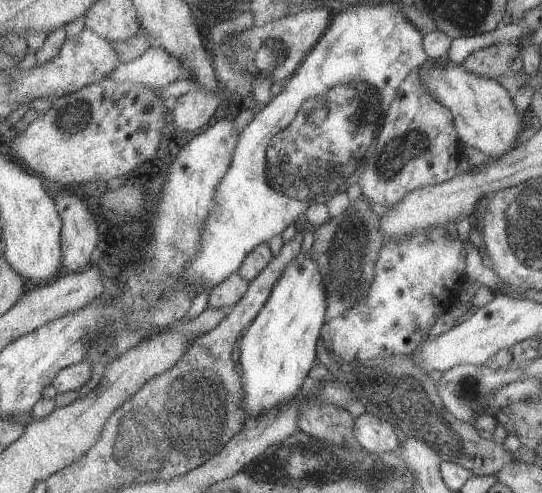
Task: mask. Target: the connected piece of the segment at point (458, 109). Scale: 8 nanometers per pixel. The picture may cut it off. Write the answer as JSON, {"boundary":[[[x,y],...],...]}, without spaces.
{"boundary":[[[428,58],[417,68],[417,72],[426,92],[450,111],[460,144],[497,158],[511,149],[516,134],[522,130],[522,114],[516,112],[509,92],[496,79],[481,77],[450,60],[445,67],[438,67],[434,59]]]}

